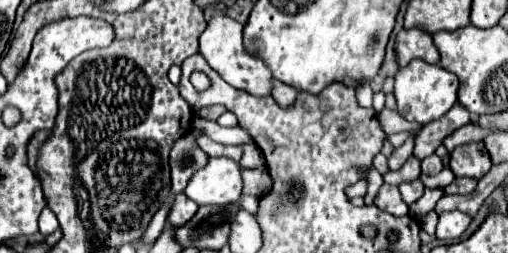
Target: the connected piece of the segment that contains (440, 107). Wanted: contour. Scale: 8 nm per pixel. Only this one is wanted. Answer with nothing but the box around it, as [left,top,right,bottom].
[394,61,458,125]

